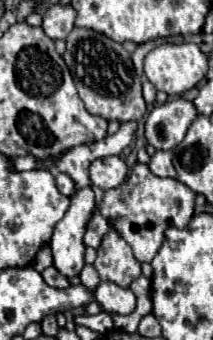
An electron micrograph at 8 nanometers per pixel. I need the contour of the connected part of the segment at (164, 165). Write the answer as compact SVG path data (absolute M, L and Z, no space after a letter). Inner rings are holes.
M156 150L156 154L150 160L150 170L156 176L176 178L176 170L174 170L174 164L172 164L172 156L174 156L172 150Z

